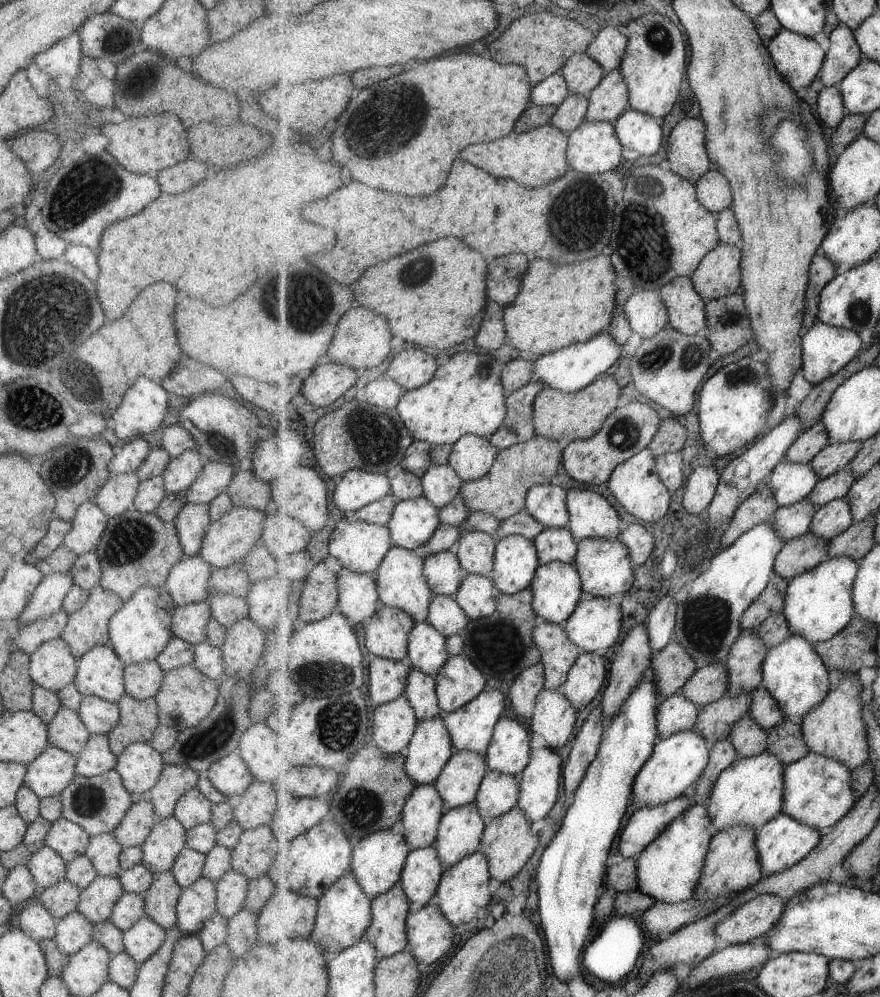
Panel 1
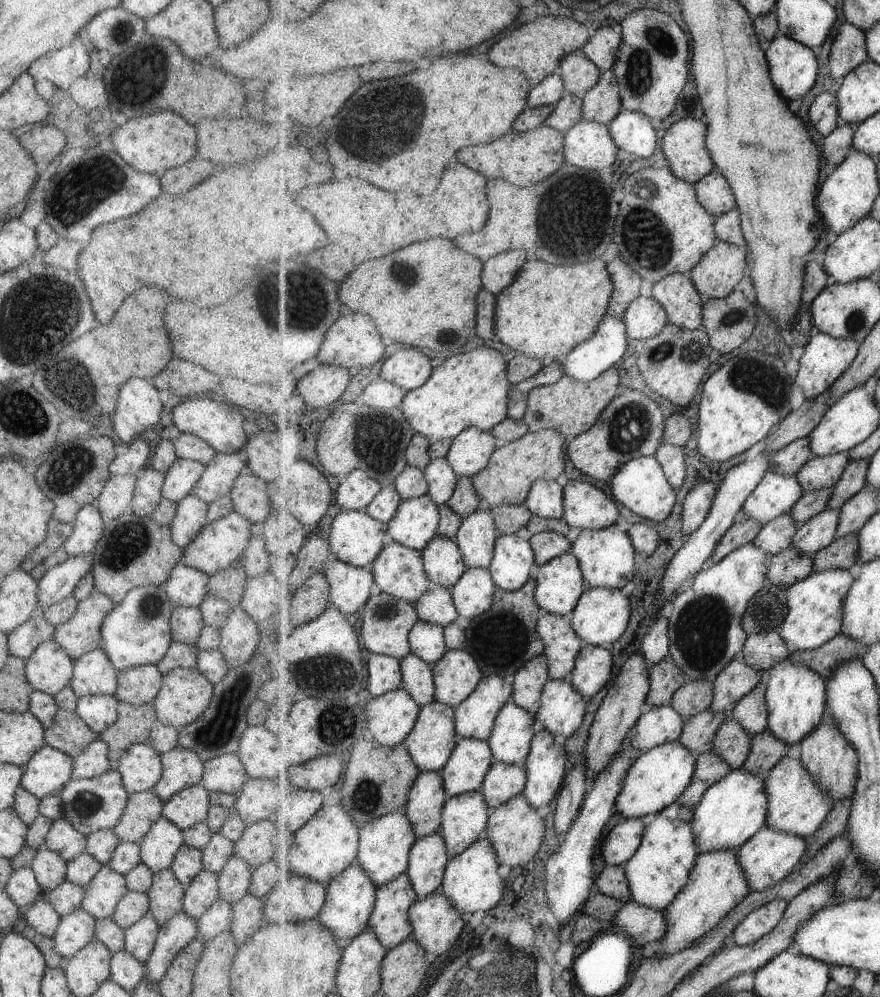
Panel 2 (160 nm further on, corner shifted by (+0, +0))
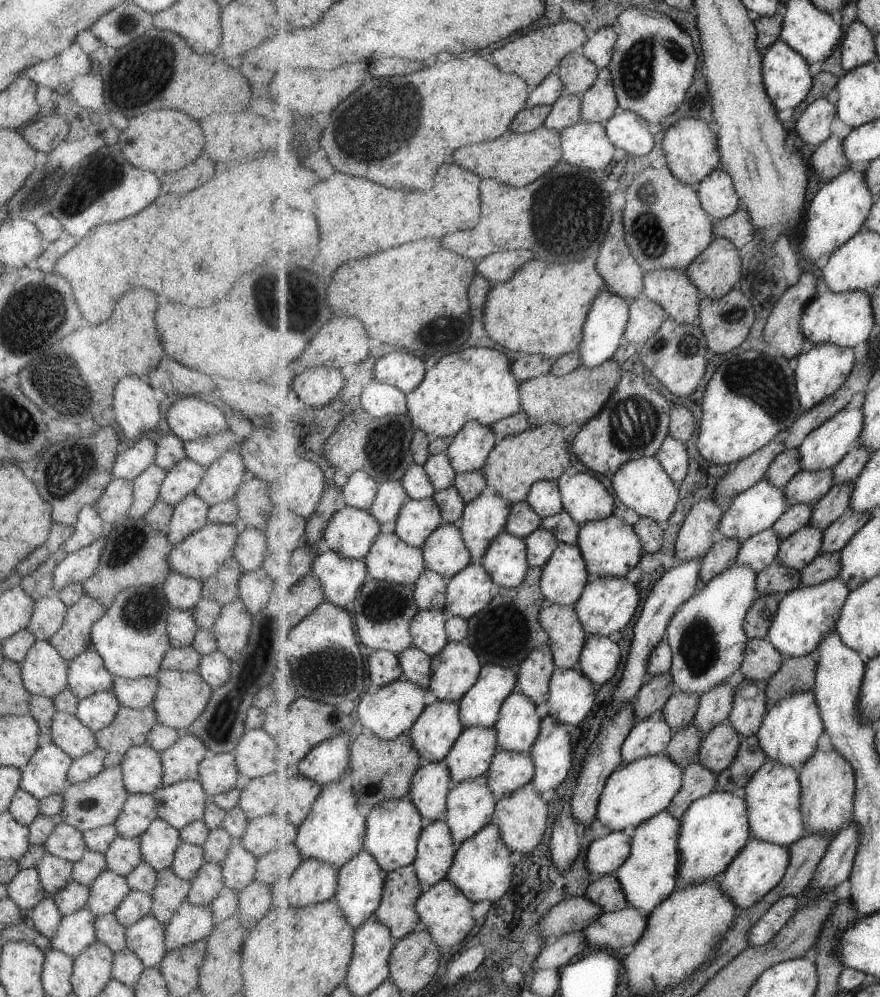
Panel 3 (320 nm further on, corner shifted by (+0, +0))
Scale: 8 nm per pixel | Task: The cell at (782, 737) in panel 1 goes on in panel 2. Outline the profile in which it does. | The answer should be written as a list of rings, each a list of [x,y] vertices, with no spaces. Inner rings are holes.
[[[769,730],[752,738],[751,752],[741,768],[758,777],[766,777],[778,762],[787,756],[789,745],[779,740]]]

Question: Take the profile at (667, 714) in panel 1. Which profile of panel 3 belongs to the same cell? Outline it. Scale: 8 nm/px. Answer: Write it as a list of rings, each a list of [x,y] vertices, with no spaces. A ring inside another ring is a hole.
[[[661,711],[637,722],[622,746],[622,766],[665,753],[674,734]]]

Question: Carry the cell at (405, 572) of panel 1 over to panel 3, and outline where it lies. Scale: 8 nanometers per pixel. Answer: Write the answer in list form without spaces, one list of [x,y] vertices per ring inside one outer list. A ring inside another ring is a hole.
[[[395,531],[379,535],[363,560],[370,578],[413,588],[419,584],[428,567],[422,547],[407,544]]]

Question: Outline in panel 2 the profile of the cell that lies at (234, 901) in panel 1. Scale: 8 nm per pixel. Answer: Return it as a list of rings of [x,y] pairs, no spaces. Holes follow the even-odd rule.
[[[231,855],[217,875],[218,898],[232,905],[248,892],[252,868],[243,860]]]

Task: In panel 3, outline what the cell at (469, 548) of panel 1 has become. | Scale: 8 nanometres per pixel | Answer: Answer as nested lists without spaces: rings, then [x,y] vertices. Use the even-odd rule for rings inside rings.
[[[491,488],[466,503],[463,516],[456,522],[474,561],[485,556],[491,543],[506,532],[512,504]]]

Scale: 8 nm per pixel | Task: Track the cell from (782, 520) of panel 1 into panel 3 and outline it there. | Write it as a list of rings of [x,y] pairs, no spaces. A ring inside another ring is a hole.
[[[773,528],[760,532],[742,542],[736,562],[749,565],[760,573],[777,560],[782,540]]]

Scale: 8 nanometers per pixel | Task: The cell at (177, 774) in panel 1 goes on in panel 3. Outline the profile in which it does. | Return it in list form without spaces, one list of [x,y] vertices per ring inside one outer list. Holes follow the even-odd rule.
[[[189,733],[179,734],[178,739],[170,747],[159,752],[162,766],[160,786],[195,779],[199,761],[209,755],[207,750],[199,737]]]

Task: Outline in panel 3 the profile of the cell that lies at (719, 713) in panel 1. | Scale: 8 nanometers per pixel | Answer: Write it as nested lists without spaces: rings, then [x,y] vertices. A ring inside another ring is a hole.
[[[691,724],[677,732],[669,742],[666,752],[683,770],[700,762],[700,746],[705,734]]]

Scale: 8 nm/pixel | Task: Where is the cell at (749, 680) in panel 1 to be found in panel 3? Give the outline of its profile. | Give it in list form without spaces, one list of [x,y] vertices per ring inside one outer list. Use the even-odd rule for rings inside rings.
[[[727,681],[700,697],[699,708],[692,724],[706,735],[716,726],[728,722],[734,707],[734,692],[737,688],[734,689]]]

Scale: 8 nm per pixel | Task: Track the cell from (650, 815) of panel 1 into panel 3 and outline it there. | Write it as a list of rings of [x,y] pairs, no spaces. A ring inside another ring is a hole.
[[[610,831],[605,837],[599,836],[588,846],[586,856],[588,867],[596,875],[613,875],[631,854],[632,834],[626,831]]]

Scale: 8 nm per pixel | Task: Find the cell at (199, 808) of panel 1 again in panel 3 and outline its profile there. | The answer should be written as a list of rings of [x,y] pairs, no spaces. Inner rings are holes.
[[[196,778],[159,786],[152,794],[155,816],[177,830],[191,821],[201,819],[208,799]]]

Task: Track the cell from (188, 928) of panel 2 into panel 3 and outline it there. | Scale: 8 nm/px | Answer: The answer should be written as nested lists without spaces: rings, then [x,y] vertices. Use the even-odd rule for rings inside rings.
[[[181,903],[164,924],[164,947],[166,952],[204,939],[215,924],[208,906]]]

